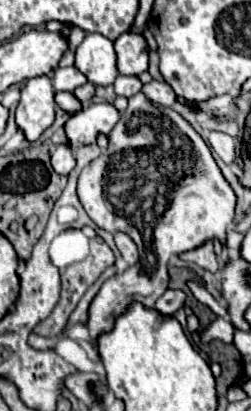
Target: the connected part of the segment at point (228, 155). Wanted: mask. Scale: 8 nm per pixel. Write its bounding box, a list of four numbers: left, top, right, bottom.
[208,130,234,164]

